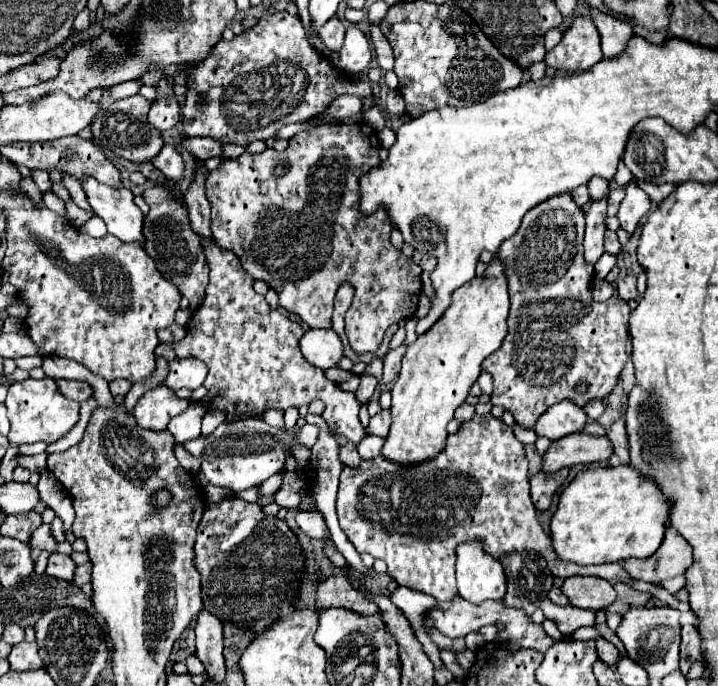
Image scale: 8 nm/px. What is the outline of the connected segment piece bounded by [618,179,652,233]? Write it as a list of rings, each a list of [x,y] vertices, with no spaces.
[[[632,179],[626,185],[626,197],[622,199],[620,211],[618,211],[618,219],[620,219],[622,229],[626,229],[628,233],[634,233],[640,219],[650,211],[650,207],[652,207],[650,197],[638,187],[636,179]]]

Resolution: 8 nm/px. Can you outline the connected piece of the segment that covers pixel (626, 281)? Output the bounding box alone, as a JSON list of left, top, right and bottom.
[616,275,638,301]

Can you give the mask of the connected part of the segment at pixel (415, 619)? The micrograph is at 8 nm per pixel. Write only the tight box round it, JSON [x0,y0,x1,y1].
[390,587,443,669]

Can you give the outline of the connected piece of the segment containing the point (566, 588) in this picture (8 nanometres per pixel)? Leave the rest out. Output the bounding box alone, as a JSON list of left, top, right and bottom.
[562,575,618,611]

